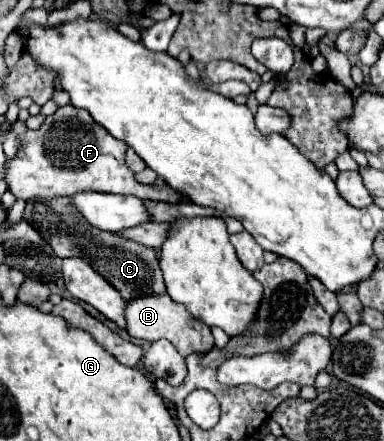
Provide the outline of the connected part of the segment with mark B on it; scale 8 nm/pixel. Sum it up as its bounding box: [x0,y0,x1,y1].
[126,294,214,356]

